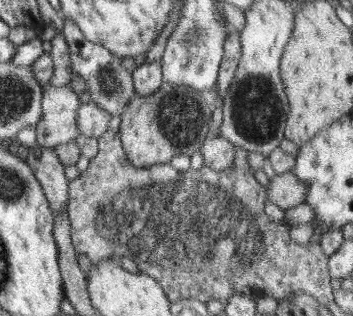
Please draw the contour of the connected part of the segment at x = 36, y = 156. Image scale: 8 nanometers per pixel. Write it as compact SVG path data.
M51 147L31 149L26 163L40 183L54 216L66 210L69 200L69 180L66 178L65 166L59 160Z

